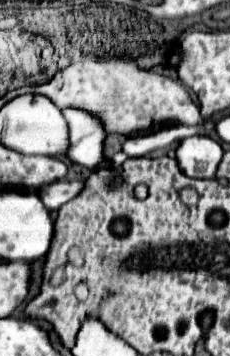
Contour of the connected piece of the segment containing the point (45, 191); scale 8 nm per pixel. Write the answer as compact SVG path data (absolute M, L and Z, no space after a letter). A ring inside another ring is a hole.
M57 180L53 184L43 186L39 190L39 196L41 196L43 204L47 206L47 210L57 212L59 206L63 206L65 202L69 202L77 194L81 194L83 186L85 186L83 180Z

